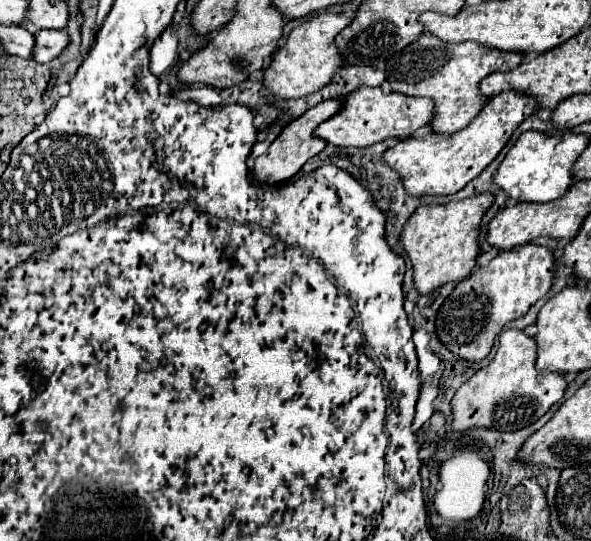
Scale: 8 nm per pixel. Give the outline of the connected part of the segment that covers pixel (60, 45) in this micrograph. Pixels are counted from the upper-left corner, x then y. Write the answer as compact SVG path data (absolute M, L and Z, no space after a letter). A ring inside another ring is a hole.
M36 31L34 33L34 49L32 49L32 59L38 63L48 63L52 61L68 43L68 33L62 31Z

